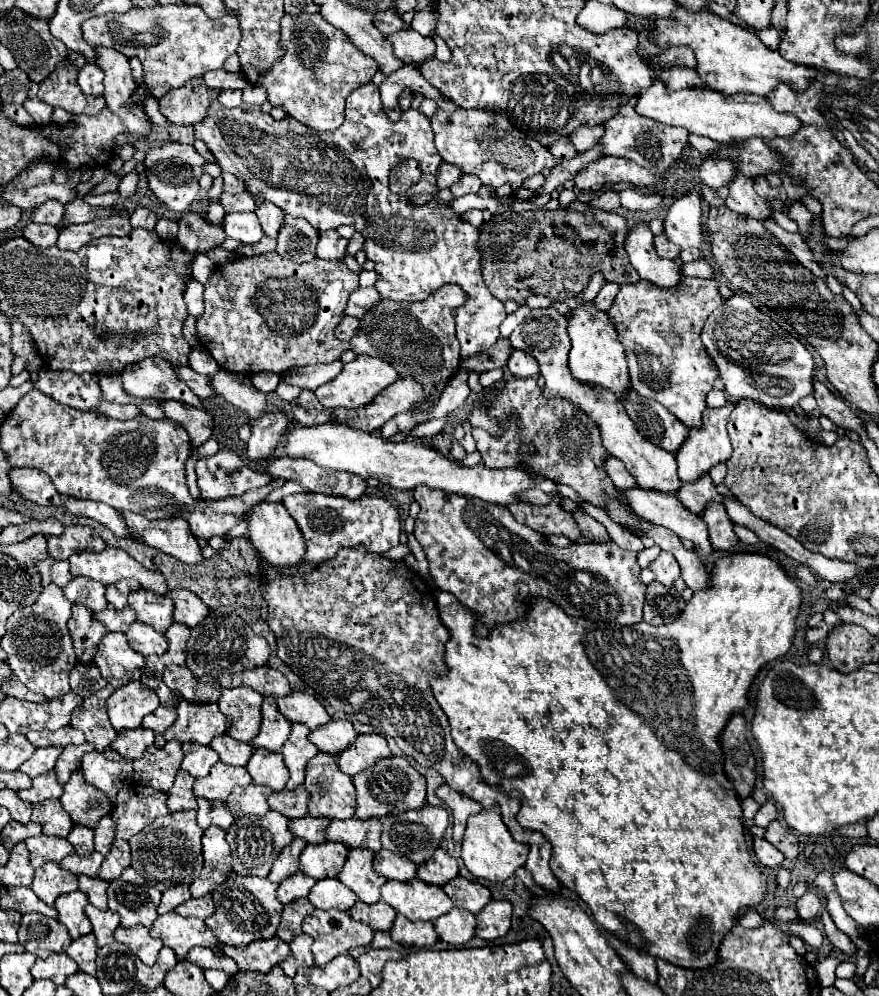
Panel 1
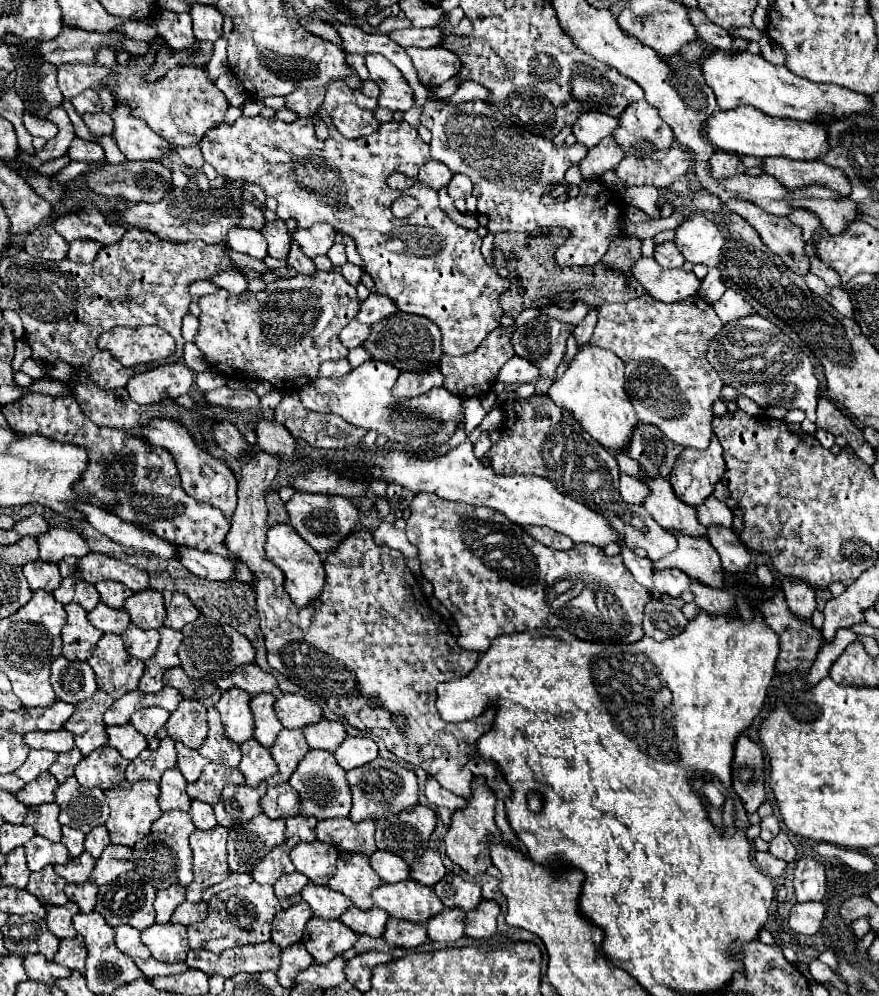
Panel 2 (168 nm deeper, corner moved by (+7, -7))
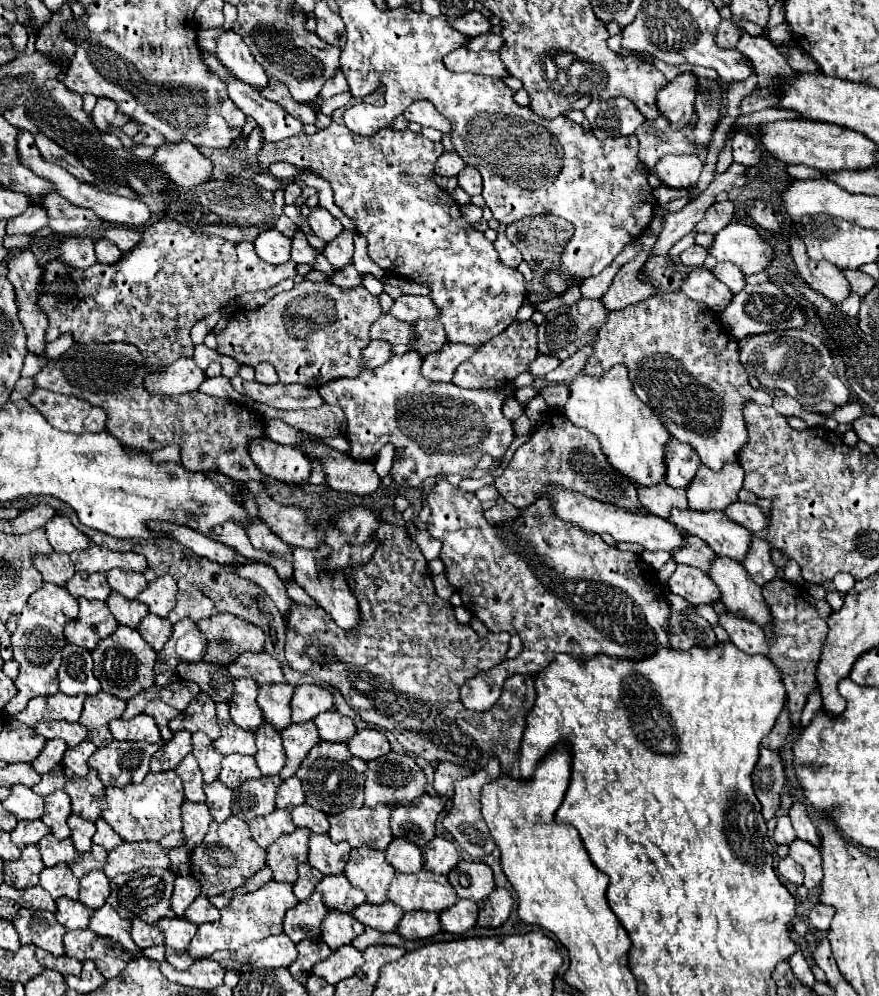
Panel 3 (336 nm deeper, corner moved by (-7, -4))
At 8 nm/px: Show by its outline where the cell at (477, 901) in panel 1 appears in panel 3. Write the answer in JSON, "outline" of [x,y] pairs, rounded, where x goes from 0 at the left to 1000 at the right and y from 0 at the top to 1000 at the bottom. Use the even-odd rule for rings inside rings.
{"outline":[[[522,865],[518,873],[511,876],[509,882],[513,890],[518,892],[520,900],[527,904],[547,906],[563,892],[561,876],[549,865]]]}

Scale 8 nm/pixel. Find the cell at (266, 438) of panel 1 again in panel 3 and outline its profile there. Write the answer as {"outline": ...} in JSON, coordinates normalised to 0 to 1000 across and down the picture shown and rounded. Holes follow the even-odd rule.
{"outline":[[[433,524],[424,540],[431,544],[424,560],[413,568],[404,568],[391,574],[397,590],[400,590],[408,604],[408,629],[402,633],[390,633],[381,629],[379,620],[372,618],[363,608],[333,604],[327,616],[324,633],[324,661],[329,669],[354,679],[358,685],[386,693],[395,707],[411,719],[411,723],[445,735],[461,753],[484,761],[493,769],[509,763],[520,769],[531,769],[534,773],[547,773],[547,769],[554,769],[559,757],[563,757],[572,765],[575,775],[584,773],[597,731],[595,721],[609,703],[606,683],[602,683],[602,691],[584,693],[584,703],[579,709],[565,709],[554,715],[538,715],[522,705],[522,691],[534,681],[575,663],[581,637],[570,635],[545,641],[536,629],[522,627],[513,604],[495,598],[486,562],[481,560],[477,548],[463,540],[458,528]]]}

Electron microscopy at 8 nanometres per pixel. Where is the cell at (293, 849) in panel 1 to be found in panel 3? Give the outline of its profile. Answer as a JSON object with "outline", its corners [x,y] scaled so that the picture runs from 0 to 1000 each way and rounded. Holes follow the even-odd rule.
{"outline":[[[338,831],[336,837],[327,837],[308,847],[304,853],[304,869],[311,873],[311,884],[336,886],[338,869],[349,865],[354,835]]]}

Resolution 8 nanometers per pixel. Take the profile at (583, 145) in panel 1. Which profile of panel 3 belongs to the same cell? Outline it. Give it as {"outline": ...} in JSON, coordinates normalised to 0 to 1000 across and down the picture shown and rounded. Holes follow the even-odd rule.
{"outline":[[[709,96],[688,102],[675,100],[663,114],[672,122],[675,135],[684,141],[716,137],[734,122],[729,112]]]}

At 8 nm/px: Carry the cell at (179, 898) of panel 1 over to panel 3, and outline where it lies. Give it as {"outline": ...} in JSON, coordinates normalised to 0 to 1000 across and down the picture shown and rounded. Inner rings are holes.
{"outline":[[[201,880],[199,894],[197,894],[197,900],[195,900],[195,914],[199,916],[199,920],[208,922],[215,908],[229,898],[226,892],[229,890],[220,880]]]}

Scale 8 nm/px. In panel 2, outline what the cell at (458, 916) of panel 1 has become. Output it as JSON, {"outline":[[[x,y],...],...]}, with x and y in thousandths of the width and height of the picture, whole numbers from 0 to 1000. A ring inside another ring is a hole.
{"outline":[[[506,913],[486,925],[486,939],[490,945],[515,947],[529,939],[529,915]]]}

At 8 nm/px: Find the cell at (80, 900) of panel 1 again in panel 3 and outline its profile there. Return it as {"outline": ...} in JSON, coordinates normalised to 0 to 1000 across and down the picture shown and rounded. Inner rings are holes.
{"outline":[[[76,900],[65,904],[65,926],[74,930],[74,934],[94,934],[101,928],[104,914],[99,910],[92,910],[90,904],[81,904]]]}

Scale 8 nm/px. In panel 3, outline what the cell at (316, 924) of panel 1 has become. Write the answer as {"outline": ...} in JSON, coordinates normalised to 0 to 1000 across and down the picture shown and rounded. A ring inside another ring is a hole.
{"outline":[[[374,914],[365,928],[365,942],[377,954],[386,954],[392,948],[399,948],[406,940],[415,936],[415,930],[408,928],[402,918]]]}

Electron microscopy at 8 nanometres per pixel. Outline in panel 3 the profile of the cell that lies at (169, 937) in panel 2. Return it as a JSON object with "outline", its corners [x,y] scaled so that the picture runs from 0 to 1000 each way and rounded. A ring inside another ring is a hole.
{"outline":[[[185,922],[179,926],[179,930],[188,940],[188,950],[204,956],[213,954],[217,942],[224,936],[224,930],[210,922]]]}

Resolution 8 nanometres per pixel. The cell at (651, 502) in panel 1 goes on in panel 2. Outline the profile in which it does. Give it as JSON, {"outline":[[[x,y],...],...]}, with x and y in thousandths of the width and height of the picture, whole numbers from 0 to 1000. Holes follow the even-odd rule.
{"outline":[[[768,535],[772,539],[772,551],[753,561],[743,564],[747,571],[771,570],[777,571],[786,581],[823,591],[825,587],[825,573],[820,569],[820,561],[811,547],[802,539],[775,539],[775,535]]]}

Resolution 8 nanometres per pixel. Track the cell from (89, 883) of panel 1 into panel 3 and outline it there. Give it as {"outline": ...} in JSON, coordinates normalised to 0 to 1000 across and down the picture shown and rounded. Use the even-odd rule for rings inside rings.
{"outline":[[[108,873],[99,878],[99,882],[92,882],[92,894],[90,894],[90,906],[94,906],[99,912],[110,914],[122,906],[124,900],[124,882],[115,876]]]}

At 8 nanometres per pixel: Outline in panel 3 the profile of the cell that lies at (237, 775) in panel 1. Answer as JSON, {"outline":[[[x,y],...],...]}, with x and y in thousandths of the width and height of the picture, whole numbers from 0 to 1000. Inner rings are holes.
{"outline":[[[263,757],[256,759],[251,765],[251,775],[247,779],[249,785],[254,785],[258,791],[270,791],[283,781],[295,781],[297,775],[290,767],[288,759],[274,759],[274,757]]]}

